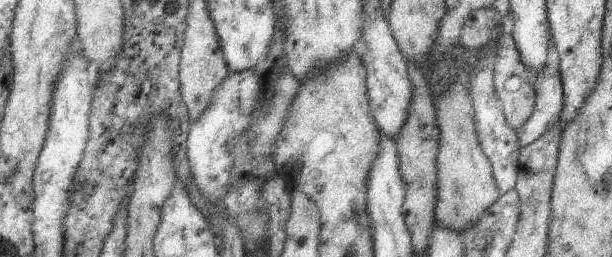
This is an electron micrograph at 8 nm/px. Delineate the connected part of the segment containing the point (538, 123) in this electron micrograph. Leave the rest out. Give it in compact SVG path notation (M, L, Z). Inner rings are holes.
M547 64L541 74L534 79L537 90L536 109L534 115L518 132L520 146L526 147L538 141L546 131L558 120L562 107L562 86L560 77L551 76L547 72Z

